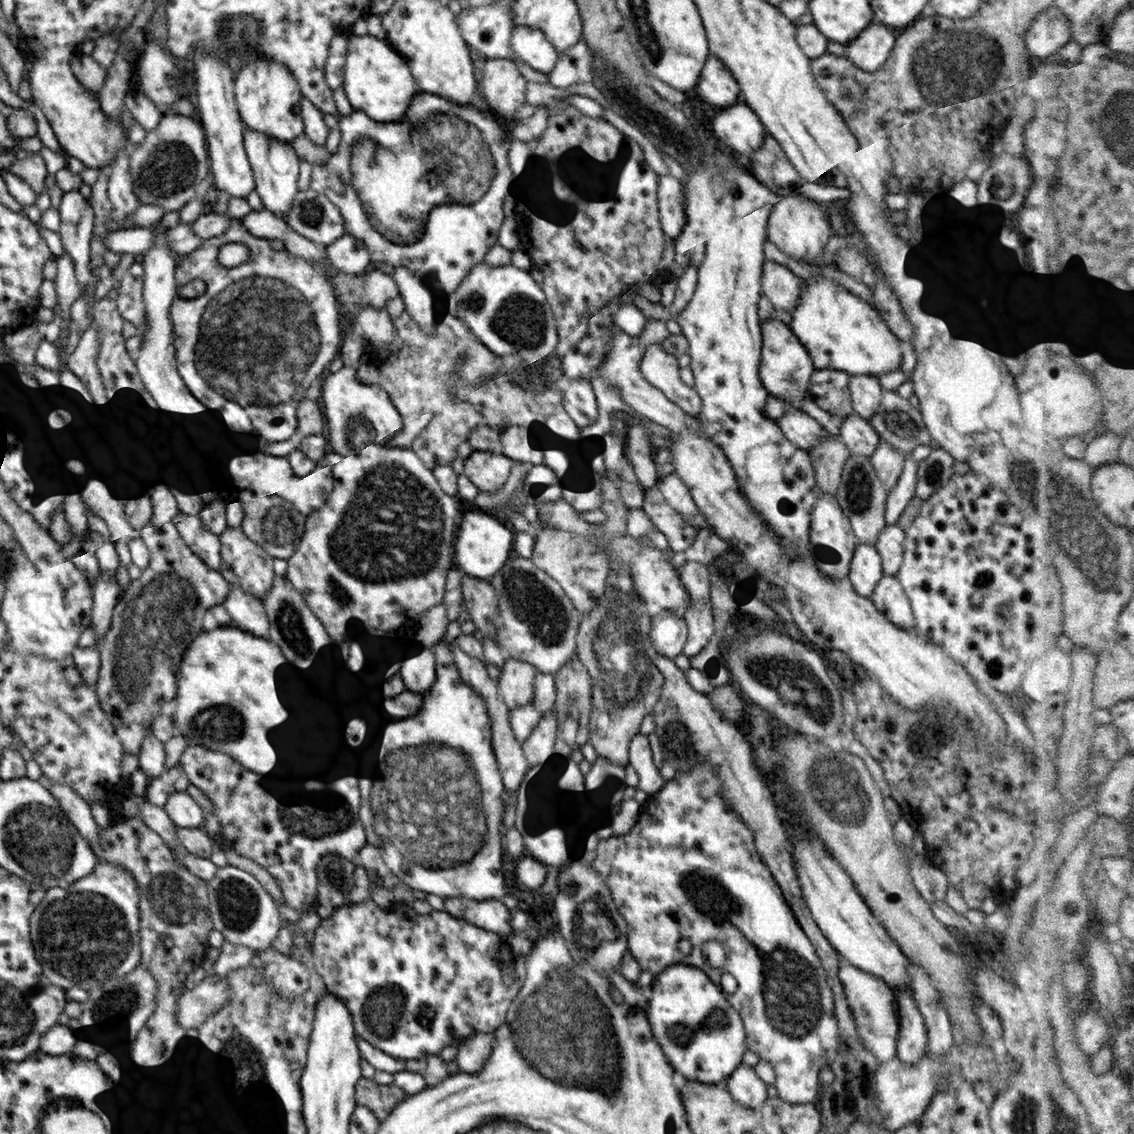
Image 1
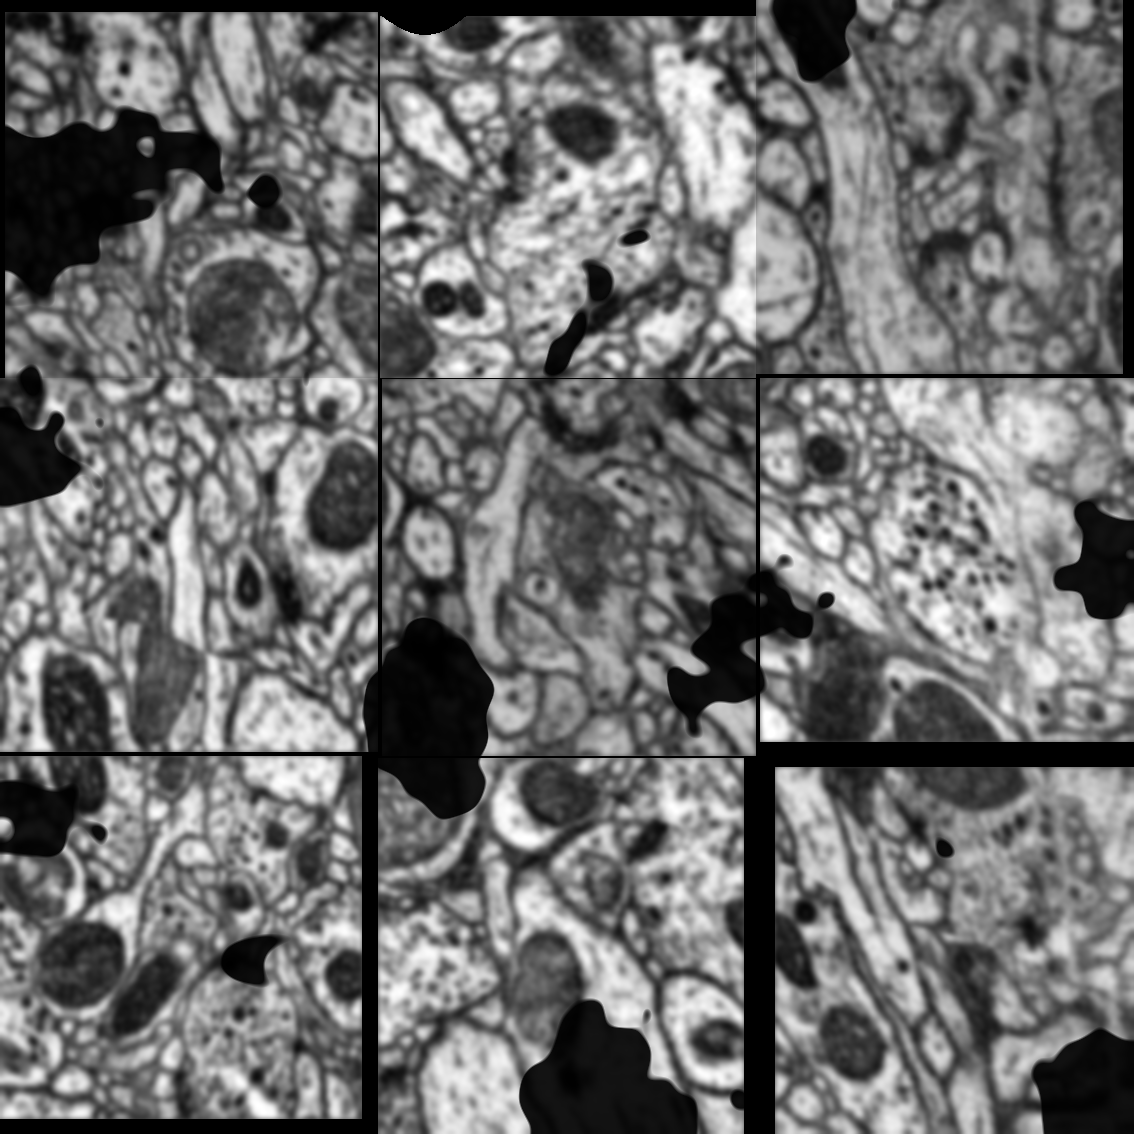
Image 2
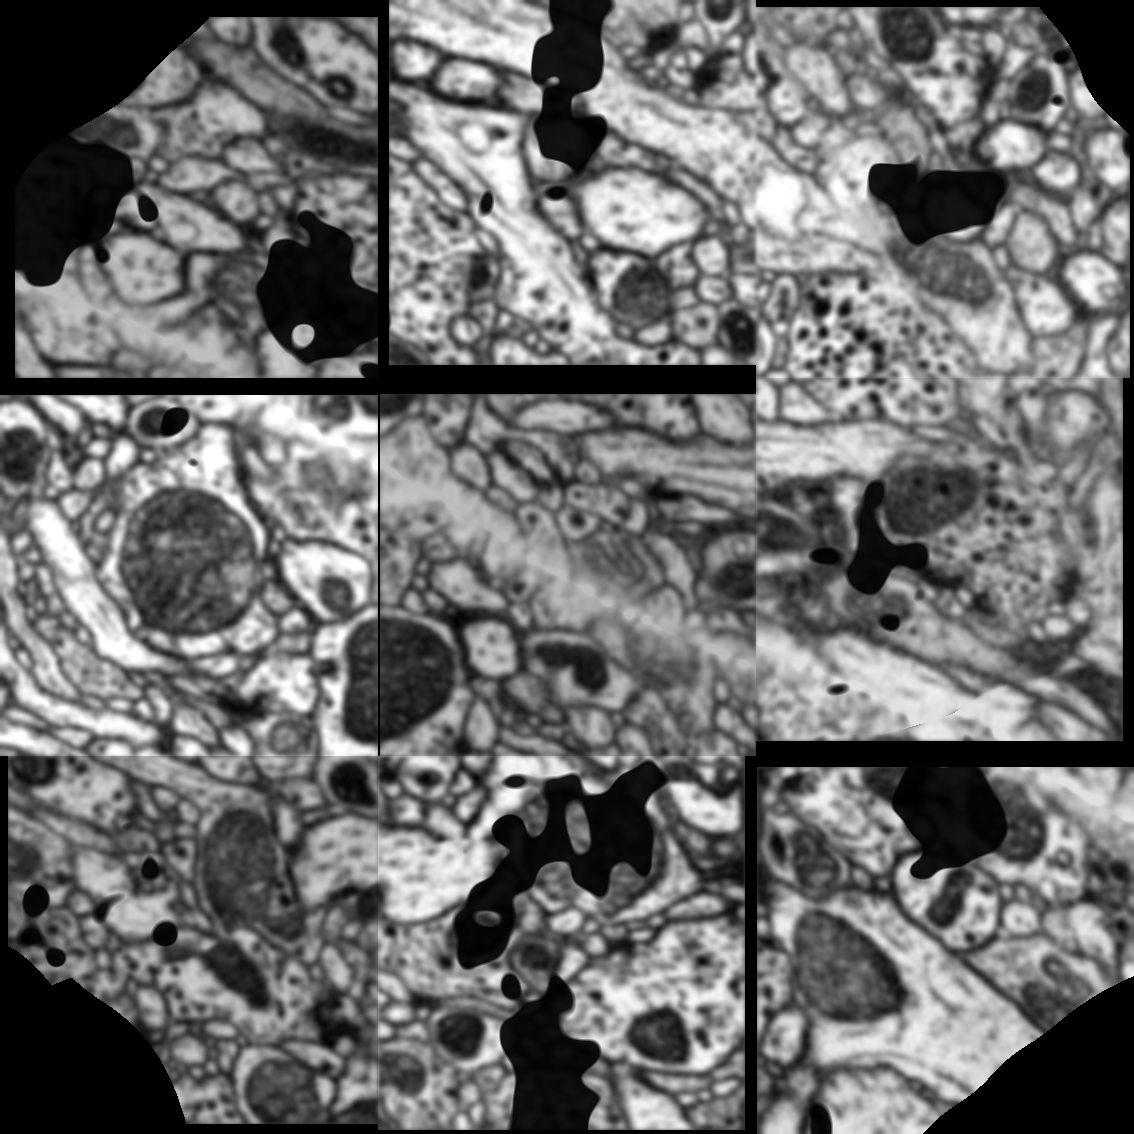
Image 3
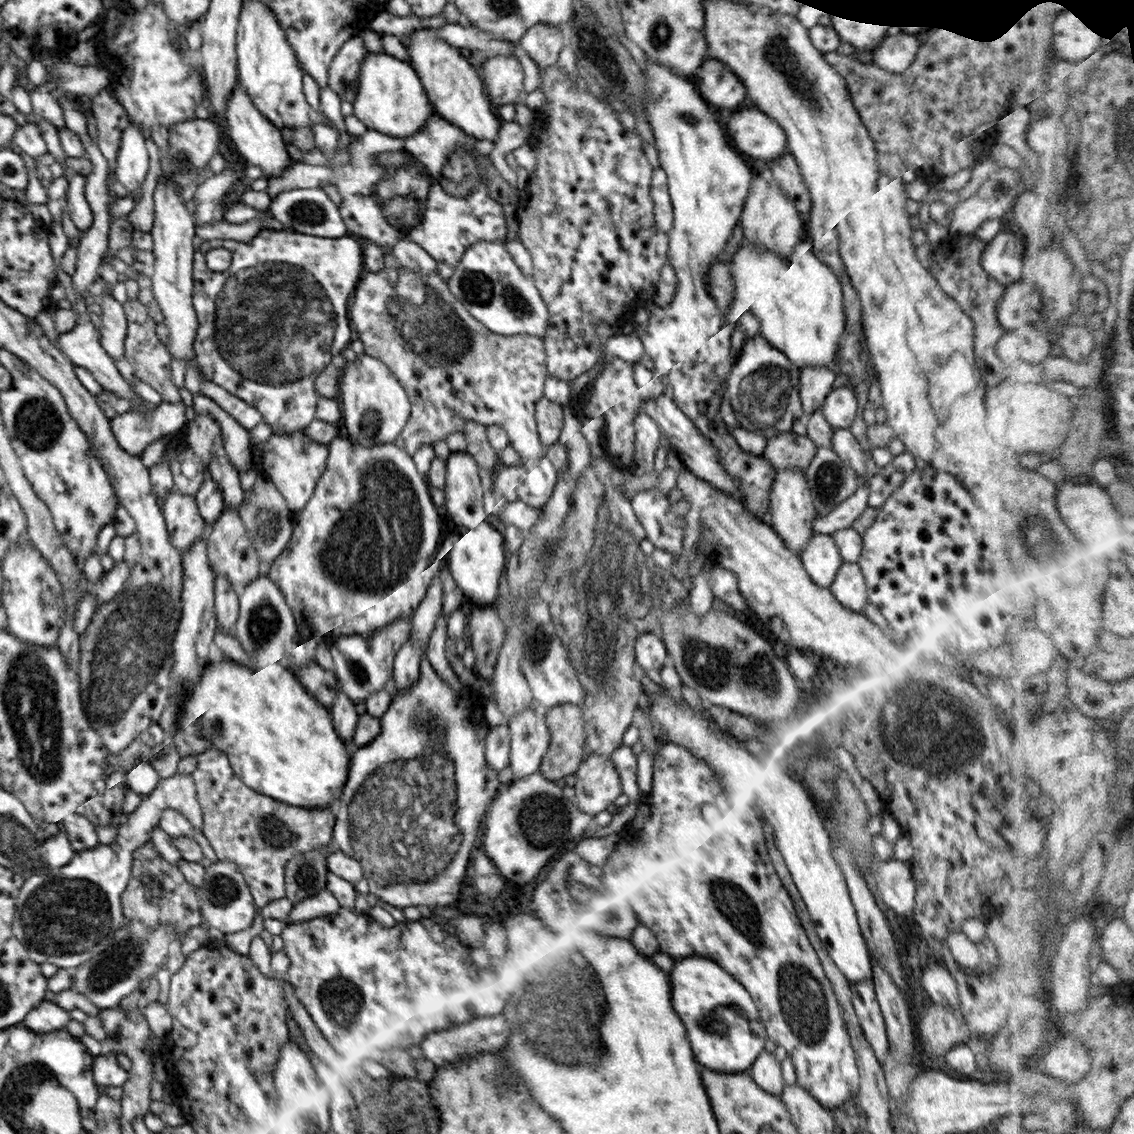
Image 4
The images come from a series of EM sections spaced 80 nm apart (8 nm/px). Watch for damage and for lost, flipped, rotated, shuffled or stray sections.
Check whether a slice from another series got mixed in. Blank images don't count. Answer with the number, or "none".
none

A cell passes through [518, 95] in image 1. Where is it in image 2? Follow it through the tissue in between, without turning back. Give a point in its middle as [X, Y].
[475, 99]

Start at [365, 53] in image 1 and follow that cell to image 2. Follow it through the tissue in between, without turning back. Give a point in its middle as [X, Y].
[357, 126]

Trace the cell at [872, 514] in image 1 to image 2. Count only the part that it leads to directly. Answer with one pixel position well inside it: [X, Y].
[830, 458]

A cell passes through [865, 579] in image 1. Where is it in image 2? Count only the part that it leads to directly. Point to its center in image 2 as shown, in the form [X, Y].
[824, 533]

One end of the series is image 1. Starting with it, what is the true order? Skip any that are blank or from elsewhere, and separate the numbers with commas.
1, 3, 4, 2

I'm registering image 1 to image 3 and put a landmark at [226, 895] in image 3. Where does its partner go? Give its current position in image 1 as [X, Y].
[127, 644]

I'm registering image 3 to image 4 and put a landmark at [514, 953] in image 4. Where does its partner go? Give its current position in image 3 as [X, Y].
[773, 911]

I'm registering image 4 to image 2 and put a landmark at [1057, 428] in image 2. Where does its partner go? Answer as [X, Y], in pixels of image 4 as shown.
[1048, 418]

